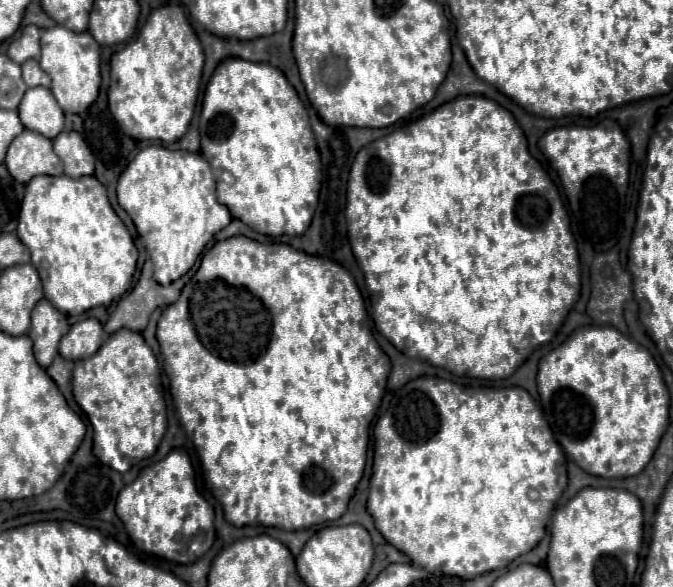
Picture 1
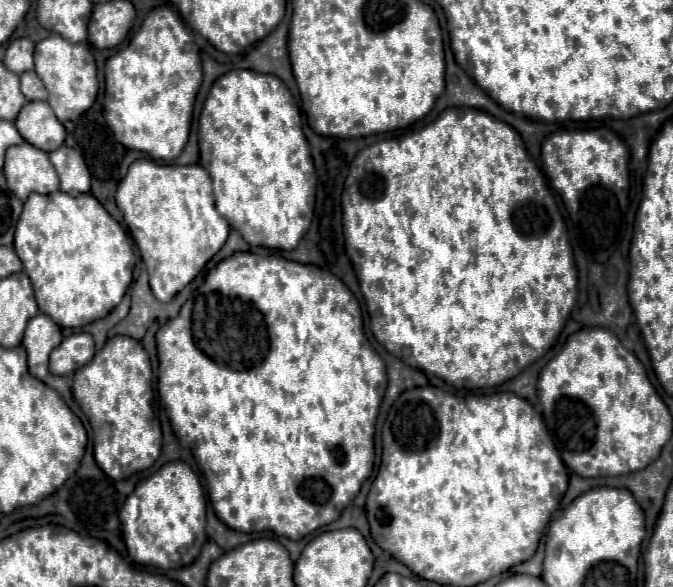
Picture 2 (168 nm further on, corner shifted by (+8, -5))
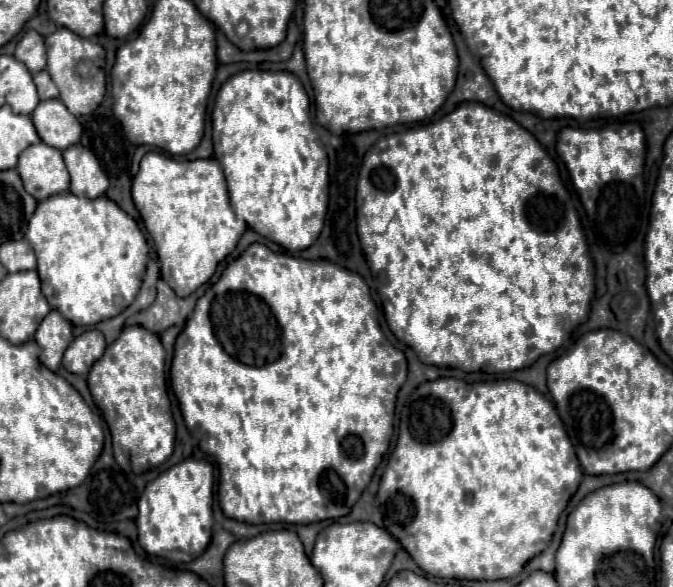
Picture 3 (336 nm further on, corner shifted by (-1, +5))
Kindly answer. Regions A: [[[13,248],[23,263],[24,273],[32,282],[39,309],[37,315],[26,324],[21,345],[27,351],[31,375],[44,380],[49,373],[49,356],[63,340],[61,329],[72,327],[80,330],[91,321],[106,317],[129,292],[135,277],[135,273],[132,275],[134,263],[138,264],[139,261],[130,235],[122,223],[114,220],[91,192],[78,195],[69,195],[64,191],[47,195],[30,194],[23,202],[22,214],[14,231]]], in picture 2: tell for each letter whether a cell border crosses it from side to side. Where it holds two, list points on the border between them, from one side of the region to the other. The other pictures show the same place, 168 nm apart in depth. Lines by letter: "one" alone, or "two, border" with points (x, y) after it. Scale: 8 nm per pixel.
A: two, border (39, 312), (44, 312), (61, 328)

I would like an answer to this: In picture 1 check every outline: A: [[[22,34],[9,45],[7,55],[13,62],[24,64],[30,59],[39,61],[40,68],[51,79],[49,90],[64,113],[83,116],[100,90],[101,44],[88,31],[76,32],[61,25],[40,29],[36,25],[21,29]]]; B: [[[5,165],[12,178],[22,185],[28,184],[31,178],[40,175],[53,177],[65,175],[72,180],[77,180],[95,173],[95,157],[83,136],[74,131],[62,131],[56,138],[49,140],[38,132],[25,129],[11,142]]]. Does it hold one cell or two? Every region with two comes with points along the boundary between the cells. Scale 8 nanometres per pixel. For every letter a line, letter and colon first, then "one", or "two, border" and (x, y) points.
A: two, border (42, 30), (40, 33), (39, 60)
B: two, border (53, 140), (52, 149), (62, 163), (64, 174)

